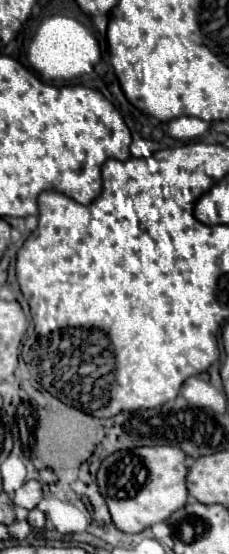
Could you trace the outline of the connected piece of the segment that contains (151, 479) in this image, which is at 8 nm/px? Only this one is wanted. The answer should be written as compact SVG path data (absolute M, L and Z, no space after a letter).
M142 446L120 450L108 456L98 470L98 486L110 508L116 528L138 534L158 522L164 522L172 512L186 506L186 454L174 446Z

